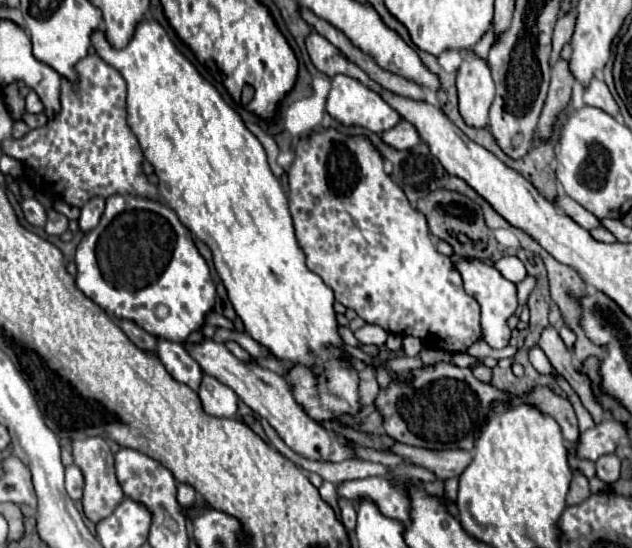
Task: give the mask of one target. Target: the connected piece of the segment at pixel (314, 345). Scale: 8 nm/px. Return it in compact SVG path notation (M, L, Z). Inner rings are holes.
M145 19L137 27L131 43L123 49L109 47L99 29L93 35L93 47L97 49L97 55L115 67L127 81L127 123L137 135L145 159L155 167L159 193L191 235L203 239L211 249L215 271L227 289L235 313L245 325L245 333L275 359L293 365L285 373L285 379L295 401L313 421L323 423L337 419L347 425L343 415L357 415L363 409L359 401L359 375L353 361L343 351L339 323L333 309L333 291L305 265L303 249L295 239L287 195L269 169L263 145L243 125L241 117L223 101L217 89L179 53L159 23ZM315 365L323 367L323 371L313 373Z

